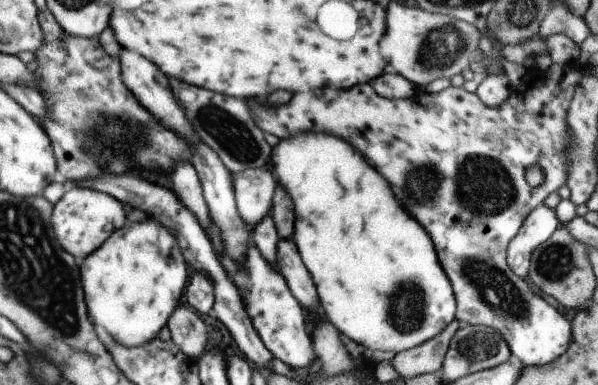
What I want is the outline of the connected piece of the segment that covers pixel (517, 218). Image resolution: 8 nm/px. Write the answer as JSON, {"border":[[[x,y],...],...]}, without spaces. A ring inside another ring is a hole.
{"border":[[[552,63],[546,70],[538,71],[535,68],[526,69],[524,76],[520,83],[511,88],[509,97],[499,105],[497,109],[483,105],[479,101],[477,95],[469,93],[460,87],[446,87],[444,90],[437,93],[427,93],[424,90],[416,90],[416,94],[407,99],[385,99],[377,95],[373,91],[371,84],[354,85],[349,89],[315,89],[309,93],[295,93],[291,97],[291,101],[287,105],[279,105],[279,107],[271,107],[271,105],[251,105],[249,107],[249,115],[253,119],[253,123],[262,131],[275,135],[277,139],[293,137],[299,133],[327,133],[347,141],[353,149],[357,149],[362,157],[366,159],[367,165],[371,165],[375,171],[379,171],[379,175],[391,185],[391,193],[395,193],[395,199],[403,205],[403,209],[407,209],[407,213],[411,213],[415,217],[415,221],[419,221],[419,225],[423,225],[423,229],[427,229],[427,233],[431,233],[431,239],[435,241],[435,249],[439,249],[439,261],[443,261],[443,269],[447,269],[447,277],[451,277],[451,281],[455,281],[455,297],[459,295],[461,303],[461,311],[459,312],[459,319],[462,324],[470,325],[483,324],[489,326],[491,329],[498,330],[502,337],[506,340],[509,346],[511,356],[519,359],[523,366],[539,367],[544,364],[550,364],[551,361],[557,360],[559,356],[567,351],[570,347],[569,343],[569,323],[551,307],[547,305],[541,297],[533,295],[531,289],[525,285],[525,281],[521,277],[517,277],[506,263],[505,247],[515,233],[519,231],[521,223],[525,221],[525,217],[541,204],[547,200],[549,191],[557,191],[559,185],[563,185],[563,181],[567,183],[567,107],[569,107],[570,99],[574,95],[575,85],[579,83],[581,75],[579,75],[582,67],[575,65],[571,69]],[[537,165],[543,171],[543,183],[539,183],[537,187],[529,187],[525,181],[525,169]]]}

